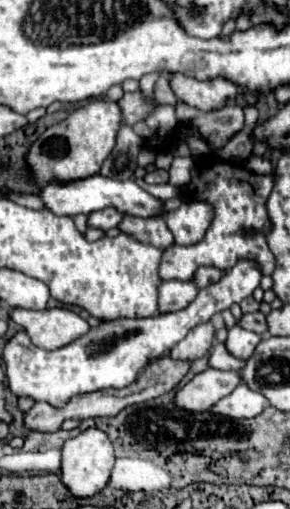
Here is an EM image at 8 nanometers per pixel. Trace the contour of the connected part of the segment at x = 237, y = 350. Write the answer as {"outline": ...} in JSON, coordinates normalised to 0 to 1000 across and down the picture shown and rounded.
{"outline":[[[807,639],[793,650],[786,650],[786,662],[779,662],[779,686],[793,697],[821,701],[821,705],[855,705],[883,678],[903,670],[903,662],[890,654],[869,654],[869,650],[848,650],[821,639]]]}

